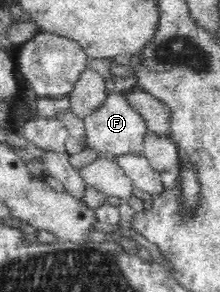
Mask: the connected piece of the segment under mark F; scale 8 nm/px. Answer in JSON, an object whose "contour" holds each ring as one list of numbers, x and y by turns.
{"contour":[[114,91,108,93,106,101,97,110,94,110,94,113,87,116,83,121,86,125,87,145,90,149,96,150,102,156,143,155,143,139,147,131,144,117,141,117,140,113,132,108,122,93]]}

